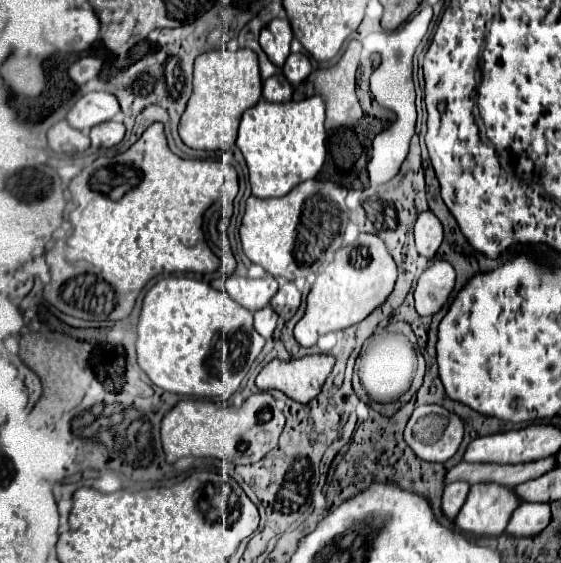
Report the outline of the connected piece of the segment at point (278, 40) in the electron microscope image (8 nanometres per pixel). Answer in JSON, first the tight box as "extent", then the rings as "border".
{"extent":[261,19,293,67],"border":[[[273,19],[271,23],[267,23],[261,29],[261,49],[267,53],[267,57],[271,59],[271,63],[275,63],[277,67],[283,67],[287,55],[289,55],[289,43],[293,39],[291,33],[291,25],[287,19]]]}

